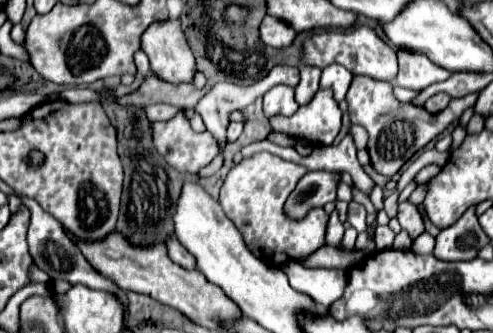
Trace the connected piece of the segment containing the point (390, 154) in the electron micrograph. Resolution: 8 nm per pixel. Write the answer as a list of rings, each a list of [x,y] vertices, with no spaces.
[[[353,76],[351,88],[347,92],[351,122],[363,126],[369,132],[367,152],[371,156],[371,166],[379,174],[389,176],[389,178],[415,152],[419,152],[425,144],[429,144],[433,138],[437,138],[451,122],[459,120],[459,116],[467,108],[471,108],[475,104],[475,100],[477,100],[477,94],[469,94],[469,96],[463,96],[463,98],[453,98],[443,112],[437,112],[435,116],[431,116],[431,112],[427,112],[425,106],[415,108],[415,104],[395,100],[391,84],[389,82],[379,82],[371,76]]]

